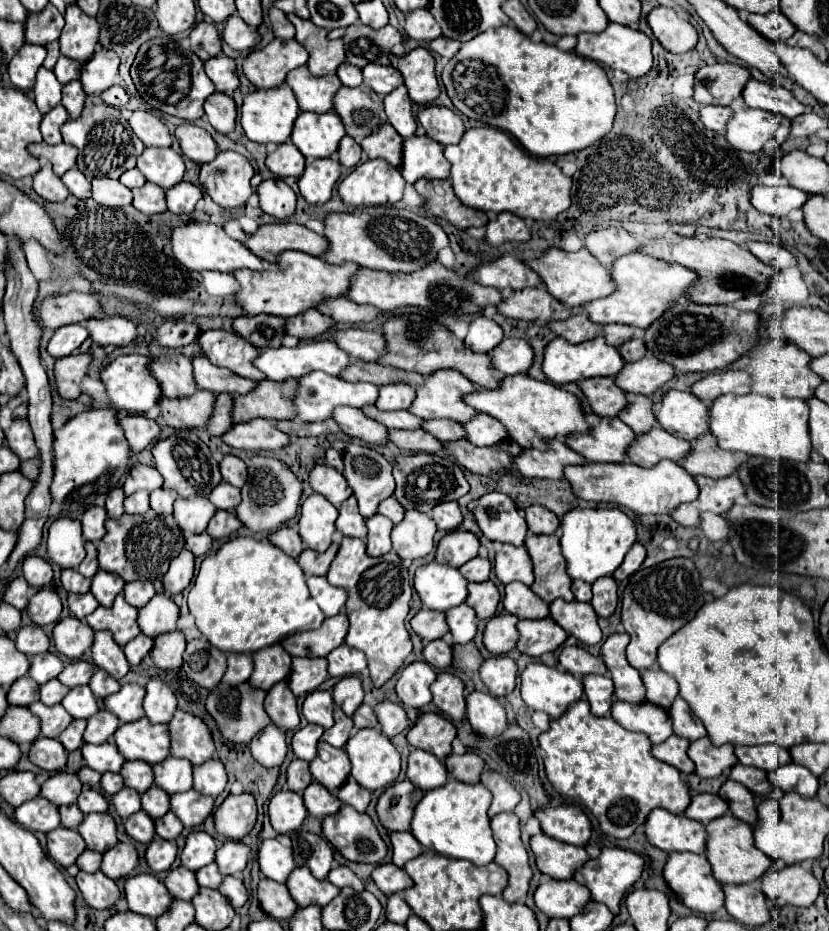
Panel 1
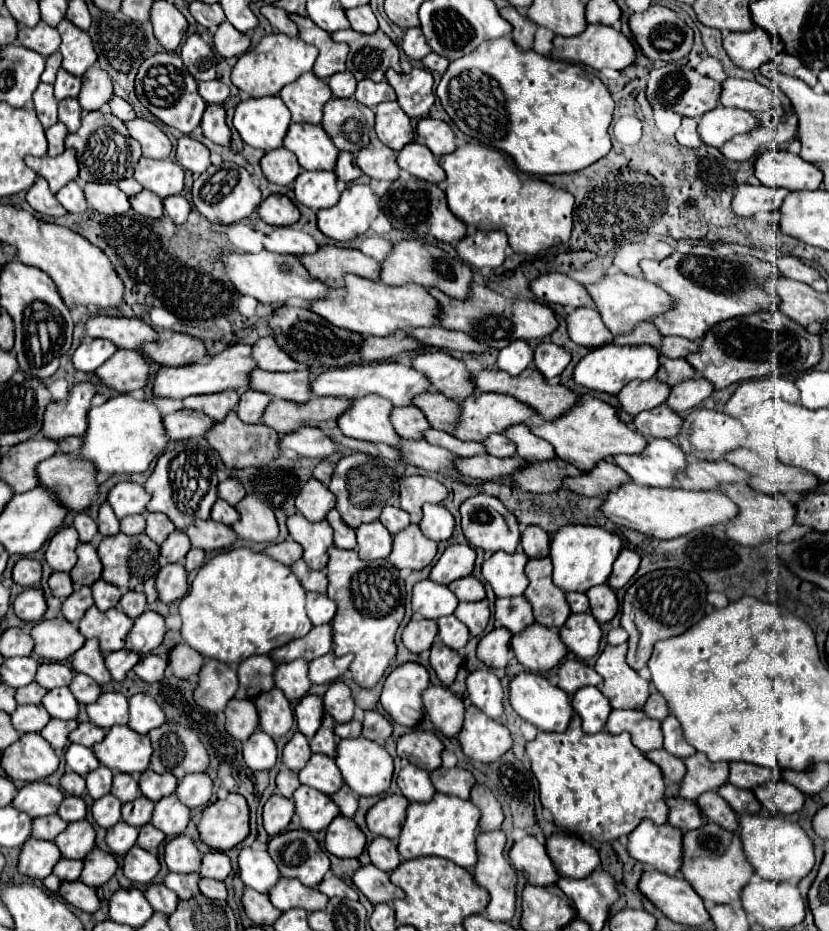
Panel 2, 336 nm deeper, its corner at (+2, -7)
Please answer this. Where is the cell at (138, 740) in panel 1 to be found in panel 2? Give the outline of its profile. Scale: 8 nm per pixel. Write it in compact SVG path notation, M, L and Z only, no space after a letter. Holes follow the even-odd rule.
M114 725L104 737L104 741L96 743L92 749L98 761L112 771L138 775L150 767L150 737L130 731L130 727L126 725Z

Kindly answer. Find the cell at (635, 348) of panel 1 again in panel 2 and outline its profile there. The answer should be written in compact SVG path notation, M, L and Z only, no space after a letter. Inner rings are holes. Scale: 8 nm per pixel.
M660 357L660 369L656 373L656 379L666 383L666 385L676 385L684 379L692 379L694 371L686 363L686 359L670 359L670 357Z

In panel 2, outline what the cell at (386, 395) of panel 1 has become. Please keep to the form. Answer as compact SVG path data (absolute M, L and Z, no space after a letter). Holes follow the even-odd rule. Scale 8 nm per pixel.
M414 405L394 407L390 411L390 423L394 431L404 439L422 439L422 431L430 429L424 413Z

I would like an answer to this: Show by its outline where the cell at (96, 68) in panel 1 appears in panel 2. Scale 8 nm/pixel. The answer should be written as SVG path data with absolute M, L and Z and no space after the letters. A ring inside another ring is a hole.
M90 67L82 75L82 91L78 95L80 107L84 111L96 111L112 97L112 79L100 67Z

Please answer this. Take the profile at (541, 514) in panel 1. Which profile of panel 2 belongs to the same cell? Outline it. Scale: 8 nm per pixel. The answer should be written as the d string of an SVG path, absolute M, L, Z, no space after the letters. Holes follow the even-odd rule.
M530 525L524 529L522 533L522 541L520 541L522 551L530 557L530 559L540 559L540 557L548 557L550 551L550 535L538 527L538 525Z

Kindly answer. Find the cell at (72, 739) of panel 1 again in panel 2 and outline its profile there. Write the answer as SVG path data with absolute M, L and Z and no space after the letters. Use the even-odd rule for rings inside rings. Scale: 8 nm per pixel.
M50 719L50 723L42 729L42 737L54 747L56 753L62 753L68 745L68 735L78 727L76 721L62 721L62 719Z

